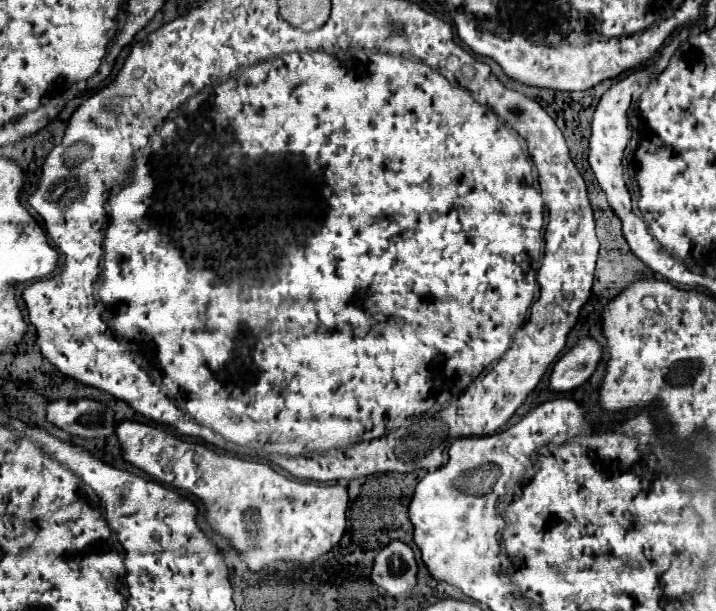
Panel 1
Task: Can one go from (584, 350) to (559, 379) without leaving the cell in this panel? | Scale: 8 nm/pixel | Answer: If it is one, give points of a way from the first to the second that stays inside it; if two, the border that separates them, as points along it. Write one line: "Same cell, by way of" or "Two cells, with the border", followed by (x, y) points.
Same cell, by way of (560, 369)

